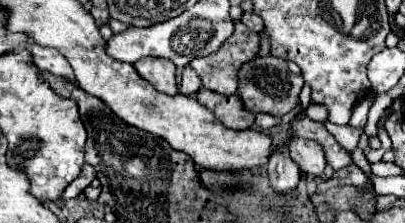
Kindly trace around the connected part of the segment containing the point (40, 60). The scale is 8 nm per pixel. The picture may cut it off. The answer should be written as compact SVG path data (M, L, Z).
M34 42L28 44L28 50L32 52L34 64L36 64L40 70L50 72L50 74L54 74L54 76L62 76L62 78L66 78L68 82L76 82L70 64L66 62L66 58L62 58L62 54L60 54L58 50L54 50L54 48L44 48L44 46L34 46Z

